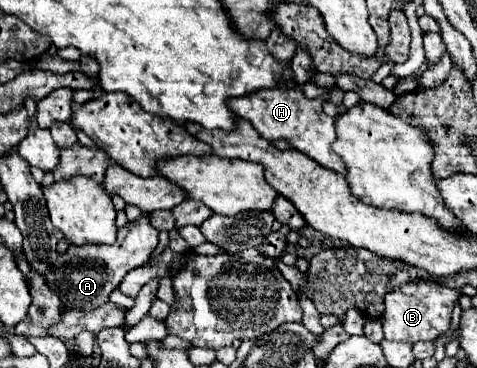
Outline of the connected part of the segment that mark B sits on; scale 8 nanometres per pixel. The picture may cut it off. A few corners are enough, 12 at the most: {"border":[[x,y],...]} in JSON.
{"border":[[421,278],[385,296],[385,338],[437,340],[459,290]]}

